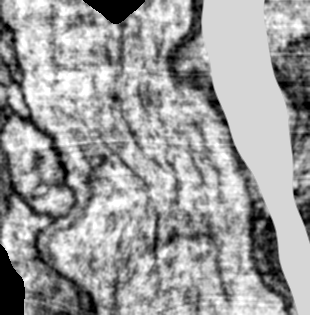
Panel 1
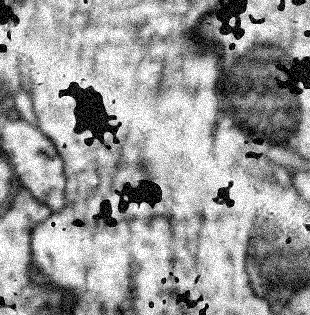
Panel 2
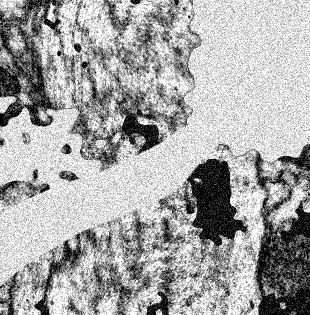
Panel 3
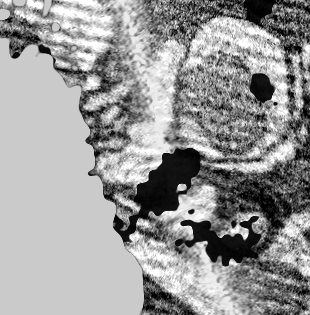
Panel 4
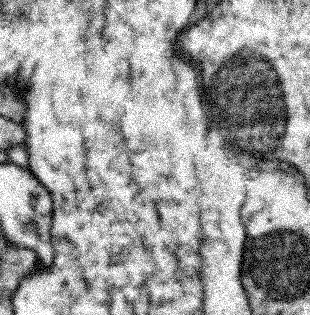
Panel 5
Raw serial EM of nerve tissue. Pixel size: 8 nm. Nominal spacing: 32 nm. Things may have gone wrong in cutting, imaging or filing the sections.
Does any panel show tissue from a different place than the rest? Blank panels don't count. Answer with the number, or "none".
4

